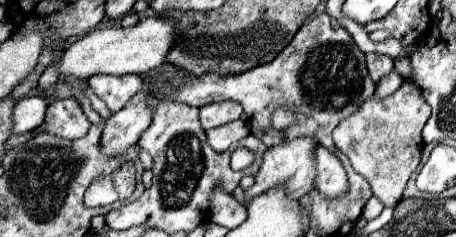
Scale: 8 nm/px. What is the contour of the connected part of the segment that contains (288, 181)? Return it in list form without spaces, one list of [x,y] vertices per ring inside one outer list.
[[[293,139],[291,143],[281,143],[265,151],[263,163],[255,175],[253,187],[245,191],[245,201],[251,201],[253,197],[273,189],[273,187],[283,187],[285,193],[291,199],[301,199],[307,191],[313,189],[313,175],[315,175],[315,161],[313,161],[313,151],[315,151],[315,139]]]

